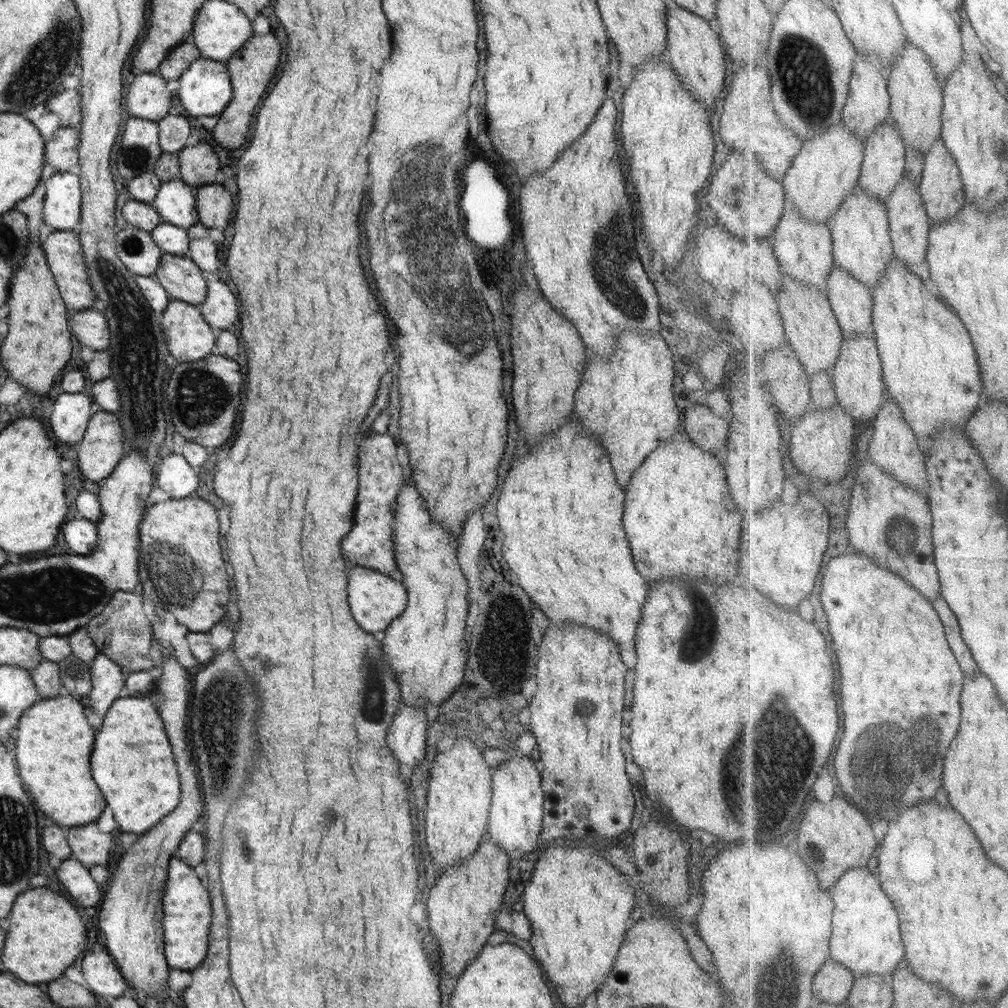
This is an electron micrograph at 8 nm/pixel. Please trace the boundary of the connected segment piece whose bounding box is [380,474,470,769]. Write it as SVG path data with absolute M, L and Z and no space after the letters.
M406 474L406 481L398 495L394 507L394 521L392 521L392 534L394 534L394 562L402 574L402 582L407 589L406 609L384 629L382 640L382 655L384 661L392 667L396 681L400 685L401 705L394 715L387 732L387 746L391 748L396 759L404 766L416 769L424 760L426 753L426 705L432 703L439 705L446 701L452 693L462 684L464 670L466 670L466 618L468 618L468 581L464 571L460 569L457 551L459 540L454 533L446 531L440 523L432 519L426 509L426 501L421 498L416 489L412 475Z

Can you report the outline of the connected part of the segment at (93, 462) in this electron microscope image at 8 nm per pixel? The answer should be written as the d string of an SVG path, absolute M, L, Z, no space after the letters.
M95 409L78 444L78 468L88 482L108 478L127 454L124 430L116 413Z

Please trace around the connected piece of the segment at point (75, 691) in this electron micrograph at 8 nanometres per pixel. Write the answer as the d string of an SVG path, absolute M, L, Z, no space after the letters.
M70 655L58 663L60 666L60 680L70 695L82 697L92 690L90 664Z

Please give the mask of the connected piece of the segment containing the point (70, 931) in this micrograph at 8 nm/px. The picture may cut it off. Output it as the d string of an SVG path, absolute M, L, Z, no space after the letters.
M32 888L14 900L10 930L6 932L1 963L3 970L27 983L43 986L60 978L86 948L86 928L76 908L48 888Z

